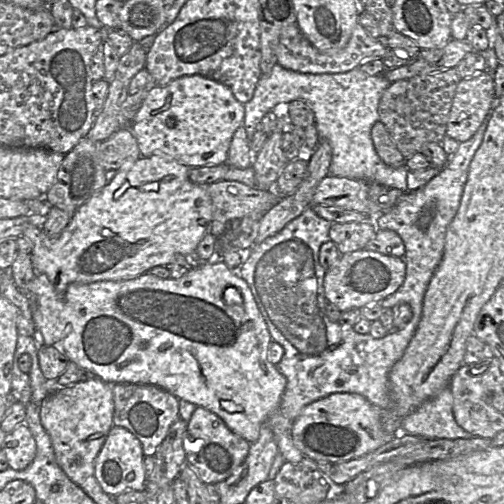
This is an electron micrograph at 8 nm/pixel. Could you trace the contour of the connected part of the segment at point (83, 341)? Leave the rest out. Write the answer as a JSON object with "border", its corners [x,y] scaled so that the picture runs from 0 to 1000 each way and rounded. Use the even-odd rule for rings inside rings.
{"border":[[[425,512],[419,518],[387,524],[377,538],[355,554],[323,554],[288,542],[248,558],[194,558],[177,563],[141,562],[127,581],[117,581],[111,575],[91,544],[75,542],[54,565],[54,583],[50,585],[62,597],[65,633],[81,683],[109,688],[139,716],[179,734],[190,748],[210,760],[304,764],[337,778],[353,792],[383,800],[391,808],[399,806],[427,819],[460,857],[500,881],[514,869],[518,843],[552,813],[567,770],[567,750],[554,738],[548,724],[530,712],[532,688],[540,677],[530,641],[514,615],[498,571],[470,538],[454,532],[438,514]]]}

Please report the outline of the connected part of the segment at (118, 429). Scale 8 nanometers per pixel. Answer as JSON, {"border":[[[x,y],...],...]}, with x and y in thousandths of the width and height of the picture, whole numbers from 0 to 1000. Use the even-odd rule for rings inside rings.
{"border":[[[224,843],[188,913],[188,946],[212,980],[230,986],[250,972],[288,970],[292,944],[278,873],[246,847]]]}

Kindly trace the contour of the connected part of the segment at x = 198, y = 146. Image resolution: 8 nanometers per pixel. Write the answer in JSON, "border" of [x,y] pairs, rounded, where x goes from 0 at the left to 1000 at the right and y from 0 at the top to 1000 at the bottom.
{"border":[[[373,149],[355,153],[327,171],[306,171],[302,177],[298,177],[296,185],[284,198],[278,214],[274,216],[262,238],[260,260],[272,278],[280,310],[284,312],[296,312],[308,304],[321,304],[375,333],[399,329],[429,329],[450,321],[452,300],[462,268],[466,260],[484,244],[484,228],[484,206],[476,204],[466,194],[460,181],[450,171],[399,149]]]}

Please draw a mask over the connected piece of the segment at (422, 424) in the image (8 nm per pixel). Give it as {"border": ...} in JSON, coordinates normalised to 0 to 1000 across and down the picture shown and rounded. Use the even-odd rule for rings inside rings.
{"border":[[[893,766],[847,794],[796,833],[796,859],[839,871],[929,871],[940,867],[909,843],[899,821]]]}

